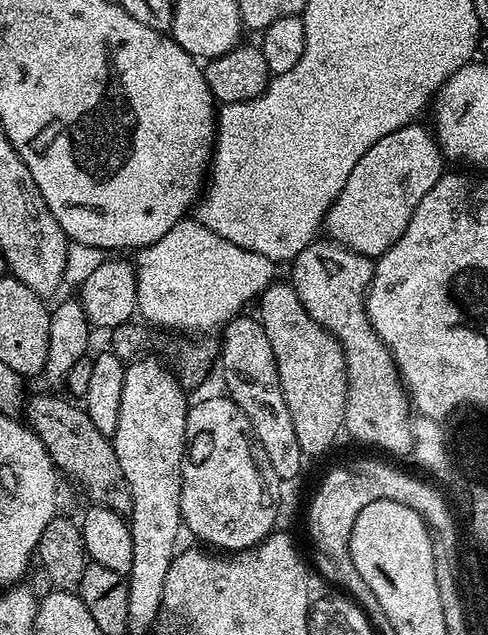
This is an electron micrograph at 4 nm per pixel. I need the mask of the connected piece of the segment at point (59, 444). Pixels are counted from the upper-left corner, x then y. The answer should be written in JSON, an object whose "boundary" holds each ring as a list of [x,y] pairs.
{"boundary":[[[48,392],[29,395],[23,410],[28,427],[42,438],[57,469],[63,475],[65,472],[89,496],[92,504],[101,504],[115,512],[131,513],[130,488],[111,439],[96,429],[94,422],[90,422],[90,414],[79,403],[68,400]]]}

